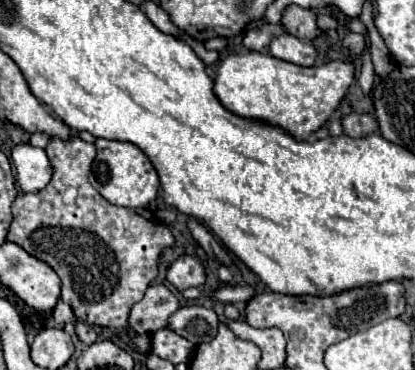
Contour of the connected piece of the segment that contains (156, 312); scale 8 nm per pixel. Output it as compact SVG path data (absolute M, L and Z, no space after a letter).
M164 285L148 287L142 301L136 303L130 311L128 327L136 335L142 335L142 333L152 335L158 329L164 329L168 323L168 317L178 309L180 309L178 299L170 289L166 289Z

